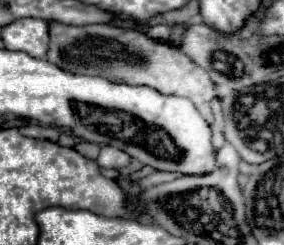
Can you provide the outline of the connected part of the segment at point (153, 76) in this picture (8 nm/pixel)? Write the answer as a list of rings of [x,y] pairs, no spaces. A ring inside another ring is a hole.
[[[59,22],[49,24],[51,42],[47,60],[61,70],[75,74],[93,74],[99,78],[109,78],[109,82],[125,82],[129,86],[153,86],[165,96],[185,96],[189,98],[203,118],[211,124],[213,112],[211,102],[217,98],[217,86],[211,82],[209,74],[199,68],[189,56],[185,56],[177,46],[149,38],[143,32],[117,28],[109,24],[89,24],[89,26],[65,26]]]

